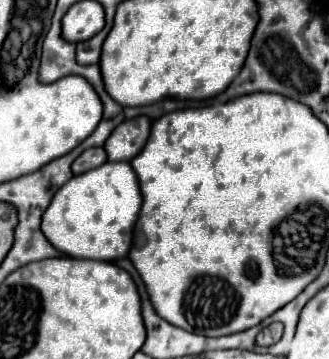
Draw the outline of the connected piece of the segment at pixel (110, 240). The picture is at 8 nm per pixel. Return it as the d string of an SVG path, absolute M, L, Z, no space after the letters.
M105 162L103 166L73 176L57 190L43 214L41 230L47 240L63 254L91 260L121 260L129 256L133 228L141 208L139 178L129 162Z

